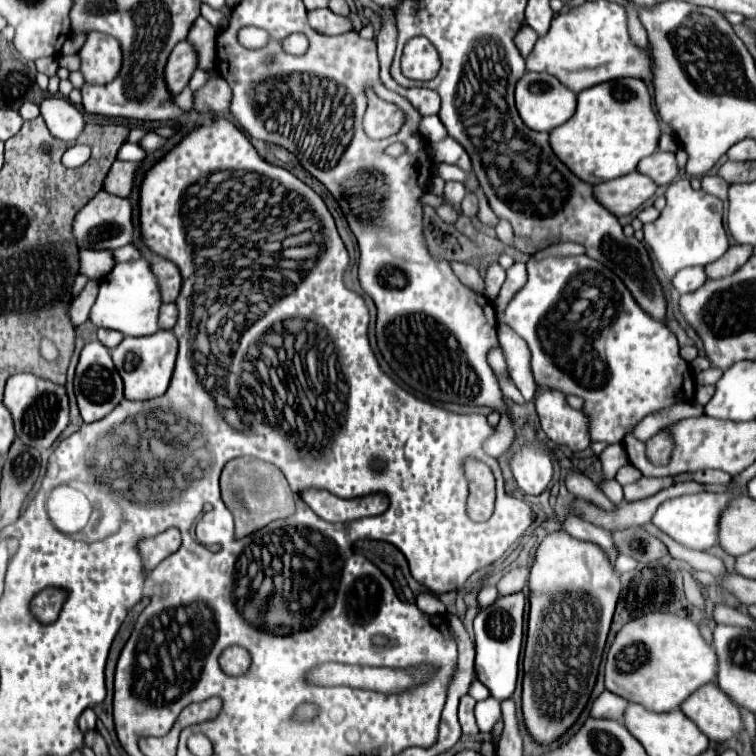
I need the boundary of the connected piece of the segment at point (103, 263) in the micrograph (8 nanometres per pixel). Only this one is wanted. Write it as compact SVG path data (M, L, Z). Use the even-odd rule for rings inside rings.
M81 249L81 273L85 273L89 279L101 279L105 277L117 261L113 261L111 251L95 251L95 249Z

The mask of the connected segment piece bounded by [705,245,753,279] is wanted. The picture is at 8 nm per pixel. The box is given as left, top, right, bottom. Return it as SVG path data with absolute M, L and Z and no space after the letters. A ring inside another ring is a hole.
M733 245L727 249L727 253L705 267L705 273L707 273L707 279L721 279L721 277L727 277L727 275L733 275L737 269L741 269L749 257L753 255L753 247L749 245Z

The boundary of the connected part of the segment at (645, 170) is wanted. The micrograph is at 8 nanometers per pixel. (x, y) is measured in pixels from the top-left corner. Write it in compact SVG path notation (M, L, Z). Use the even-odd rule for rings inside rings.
M655 151L653 155L645 157L637 165L637 171L651 177L653 181L657 181L657 185L669 185L679 175L679 165L677 165L675 153Z

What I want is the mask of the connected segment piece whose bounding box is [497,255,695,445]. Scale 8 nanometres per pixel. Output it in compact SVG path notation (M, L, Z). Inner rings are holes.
M577 255L577 257L545 257L545 259L535 259L531 257L527 261L527 273L529 273L529 279L527 283L515 293L515 297L509 301L509 305L505 307L505 311L501 311L497 315L499 323L505 323L509 325L513 331L517 331L529 345L531 349L531 371L533 371L533 377L535 377L535 383L537 385L545 385L545 387L551 387L551 389L557 389L565 395L579 395L585 399L585 405L583 405L583 411L587 413L587 417L591 419L591 441L605 441L609 445L613 443L621 443L623 435L627 433L629 427L633 427L637 421L641 421L645 415L653 413L653 411L659 411L659 409L665 409L665 407L671 407L673 403L677 401L691 401L693 399L693 391L695 391L695 383L693 383L693 375L689 373L689 363L681 359L679 355L679 343L677 343L677 337L667 329L665 323L657 321L655 317L649 317L649 313L645 313L635 301L633 301L633 295L629 293L629 289L625 287L625 283L611 271L607 269L605 265L601 265L599 261L593 261L591 257L587 255ZM603 337L603 355L595 349L593 341L601 339Z

